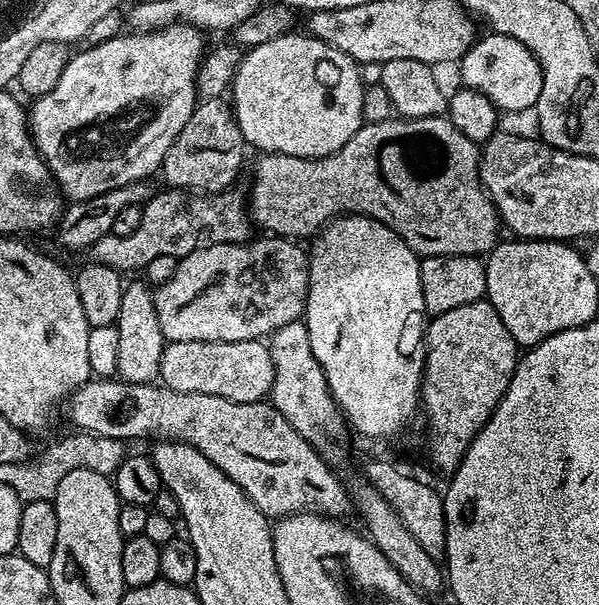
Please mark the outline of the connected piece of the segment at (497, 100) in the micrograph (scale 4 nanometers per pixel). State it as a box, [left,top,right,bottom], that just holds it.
[458,34,543,113]

